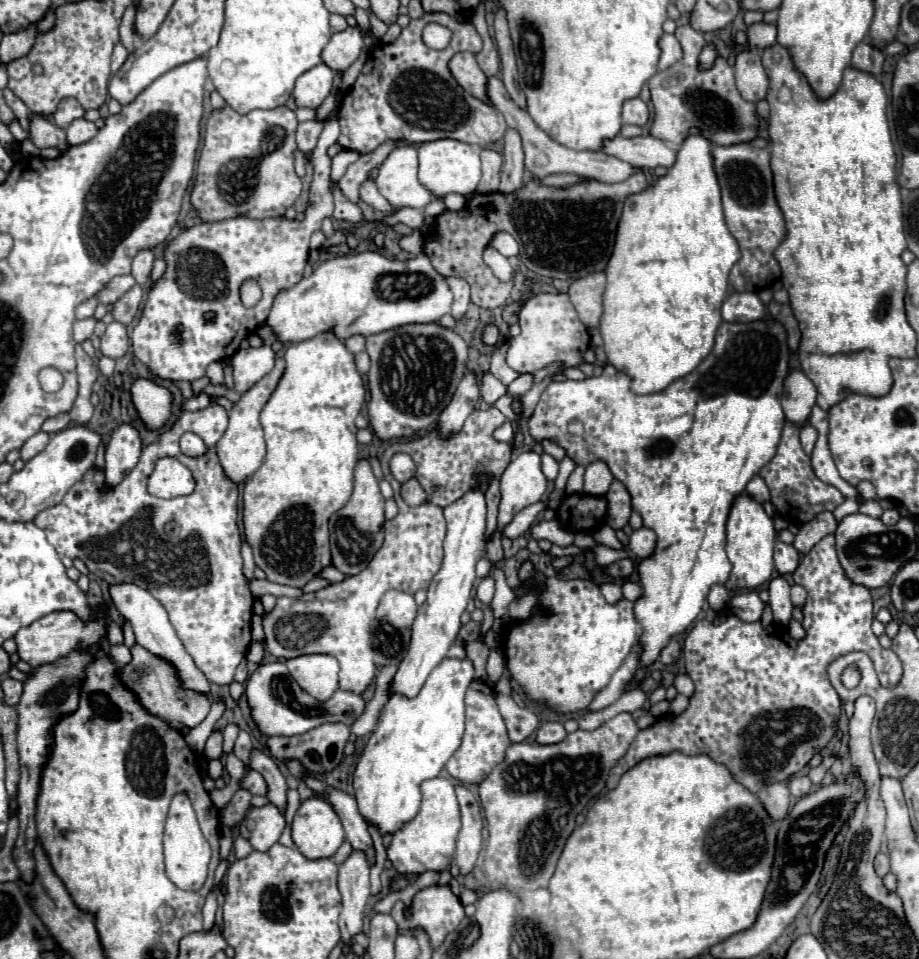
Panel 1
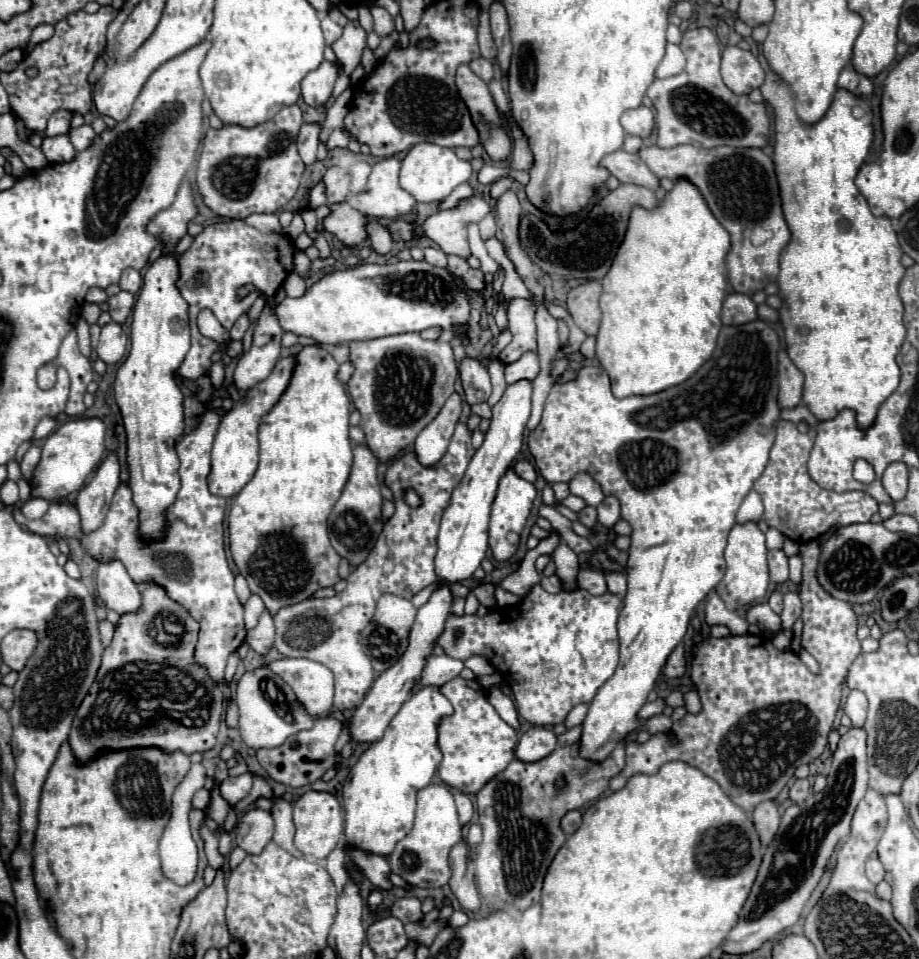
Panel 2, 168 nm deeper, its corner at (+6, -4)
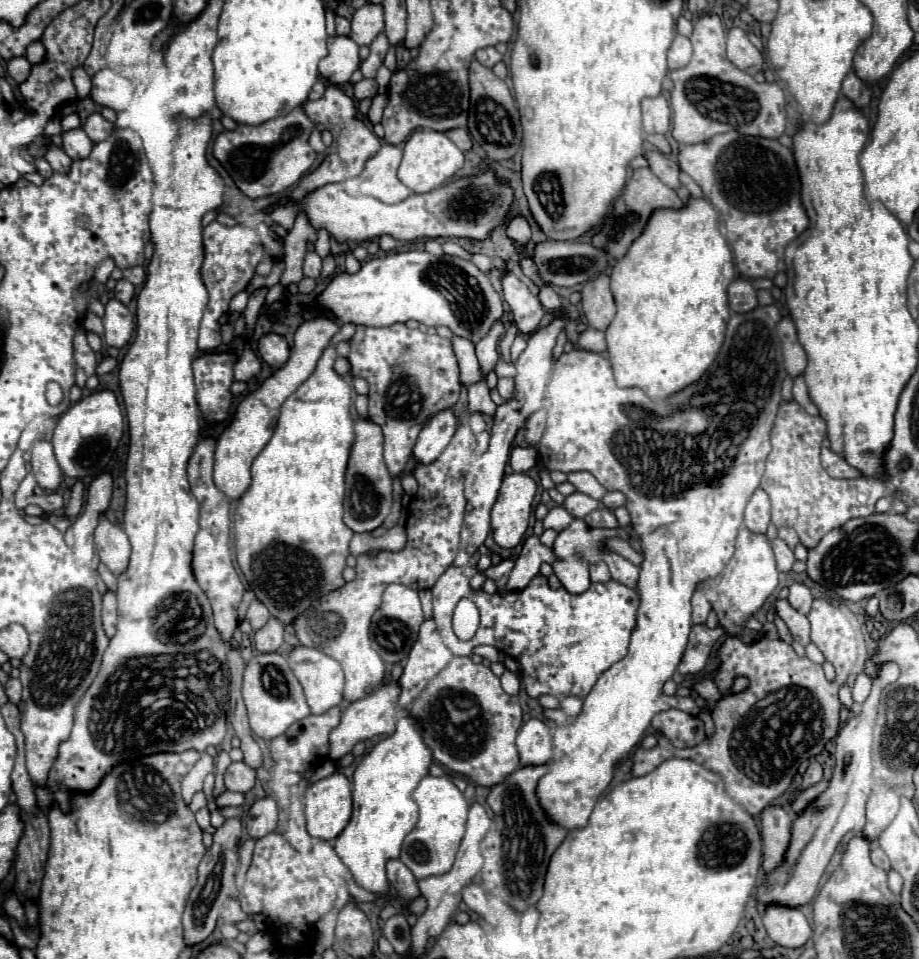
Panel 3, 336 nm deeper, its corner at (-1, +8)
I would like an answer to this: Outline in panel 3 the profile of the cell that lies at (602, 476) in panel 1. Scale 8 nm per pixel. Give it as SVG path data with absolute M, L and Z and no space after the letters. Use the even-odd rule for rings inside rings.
M569 472L567 482L571 482L577 488L577 492L583 492L595 500L601 500L605 494L605 488L589 472Z

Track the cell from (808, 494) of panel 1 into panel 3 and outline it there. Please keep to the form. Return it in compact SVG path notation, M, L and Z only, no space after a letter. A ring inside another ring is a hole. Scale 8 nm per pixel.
M795 400L781 402L771 428L771 452L761 488L771 498L771 522L781 528L795 528L805 548L815 548L827 532L841 528L851 518L863 518L875 512L875 502L883 494L891 494L883 482L867 482L865 478L831 478L821 466L821 442L825 438L825 422L819 416L809 416Z

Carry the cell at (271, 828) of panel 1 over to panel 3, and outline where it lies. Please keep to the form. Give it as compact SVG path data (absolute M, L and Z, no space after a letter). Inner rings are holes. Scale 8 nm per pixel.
M269 796L257 800L245 818L245 828L247 828L249 836L255 840L273 832L277 828L277 804L275 804L275 800Z

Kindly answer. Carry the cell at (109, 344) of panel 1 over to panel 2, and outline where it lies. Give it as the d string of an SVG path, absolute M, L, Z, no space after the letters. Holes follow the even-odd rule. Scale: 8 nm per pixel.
M110 322L100 332L100 342L98 342L96 354L106 364L116 364L122 360L122 356L126 352L126 344L128 344L128 336L122 332L120 324Z

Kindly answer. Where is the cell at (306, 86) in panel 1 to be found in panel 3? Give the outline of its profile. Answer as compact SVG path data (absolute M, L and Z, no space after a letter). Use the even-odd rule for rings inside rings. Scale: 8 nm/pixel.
M329 36L327 38L329 54L319 62L319 72L331 84L349 82L351 74L359 70L359 46L349 36Z

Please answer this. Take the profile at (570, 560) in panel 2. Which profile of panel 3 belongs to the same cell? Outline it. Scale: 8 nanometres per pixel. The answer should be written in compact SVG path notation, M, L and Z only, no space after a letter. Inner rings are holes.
M573 556L561 562L553 562L553 572L561 580L563 588L573 594L581 594L591 586L589 580L589 566L583 558Z

